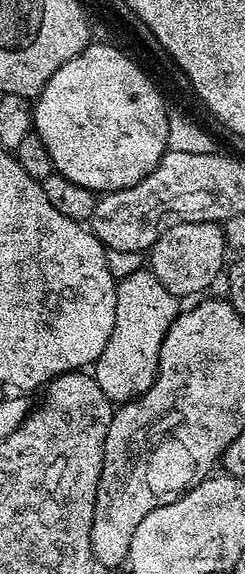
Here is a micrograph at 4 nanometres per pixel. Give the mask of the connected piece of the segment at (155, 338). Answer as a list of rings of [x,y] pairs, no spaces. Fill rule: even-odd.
[[[144,268],[125,276],[116,285],[115,326],[92,368],[105,397],[114,404],[127,403],[153,385],[162,338],[180,312],[179,299],[170,295],[153,273]]]

